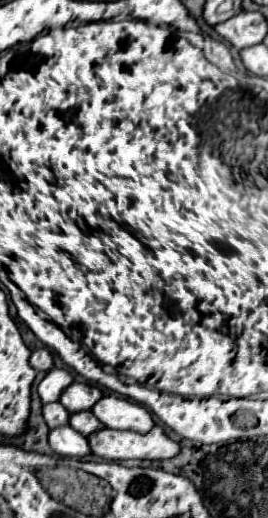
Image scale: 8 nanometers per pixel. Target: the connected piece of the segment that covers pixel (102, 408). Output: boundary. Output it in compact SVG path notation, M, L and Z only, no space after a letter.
M105 395L101 401L97 401L93 415L109 429L133 429L137 433L149 433L149 429L155 427L153 417L145 407L117 395Z

